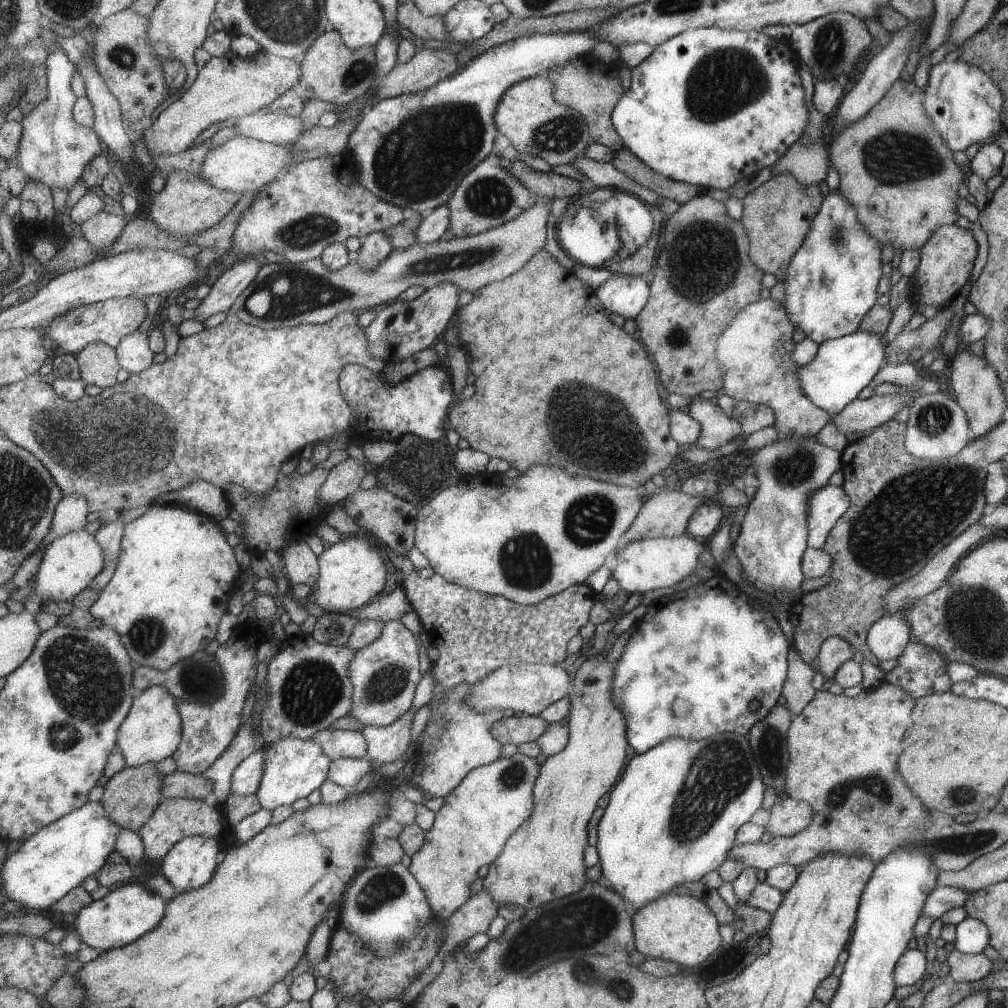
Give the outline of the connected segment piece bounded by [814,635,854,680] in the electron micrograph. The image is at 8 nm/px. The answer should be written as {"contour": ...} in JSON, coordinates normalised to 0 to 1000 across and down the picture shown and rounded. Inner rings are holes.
{"contour":[[[826,630],[814,639],[808,664],[813,666],[820,675],[828,669],[838,656],[845,653],[846,648],[846,641],[838,634]]]}

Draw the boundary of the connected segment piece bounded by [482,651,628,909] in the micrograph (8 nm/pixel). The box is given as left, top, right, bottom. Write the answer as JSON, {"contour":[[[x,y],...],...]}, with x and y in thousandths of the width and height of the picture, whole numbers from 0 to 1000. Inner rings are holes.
{"contour":[[[600,647],[581,652],[572,663],[566,683],[563,687],[563,735],[559,743],[541,751],[536,758],[536,768],[528,780],[530,792],[528,808],[514,820],[511,826],[501,835],[496,849],[486,855],[478,868],[478,881],[490,893],[492,901],[499,898],[511,898],[524,902],[534,900],[542,895],[559,891],[566,885],[571,886],[577,879],[580,859],[578,859],[578,841],[582,837],[583,815],[591,803],[594,790],[598,790],[616,768],[620,758],[619,708],[608,696],[607,673],[609,661],[600,654]]]}

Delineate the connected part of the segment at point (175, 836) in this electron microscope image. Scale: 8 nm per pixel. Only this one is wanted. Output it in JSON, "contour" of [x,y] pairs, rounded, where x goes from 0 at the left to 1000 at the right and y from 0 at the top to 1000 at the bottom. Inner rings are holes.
{"contour":[[[170,791],[162,794],[152,810],[137,823],[141,829],[146,849],[162,853],[168,844],[183,831],[199,828],[205,831],[217,829],[221,823],[223,807],[208,794]]]}

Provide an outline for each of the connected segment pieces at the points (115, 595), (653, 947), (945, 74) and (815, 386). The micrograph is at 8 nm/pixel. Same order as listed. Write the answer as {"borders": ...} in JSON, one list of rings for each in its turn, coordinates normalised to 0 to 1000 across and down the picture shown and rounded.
{"borders":[[[[153,499],[123,524],[119,559],[91,608],[120,630],[136,661],[166,665],[175,657],[191,651],[215,633],[218,617],[227,605],[227,595],[237,584],[239,562],[225,538],[222,524],[204,510],[180,501]]],[[[658,887],[627,908],[631,941],[641,951],[658,951],[674,958],[695,956],[713,938],[711,913],[695,892],[673,887]]],[[[938,60],[924,64],[917,91],[917,112],[922,124],[933,133],[938,143],[945,148],[957,150],[966,141],[985,133],[991,125],[991,107],[994,93],[989,84],[971,66],[955,61]]],[[[848,328],[812,341],[806,358],[794,362],[790,371],[794,386],[807,403],[825,413],[849,395],[876,363],[879,343],[874,339],[874,333]]]]}

